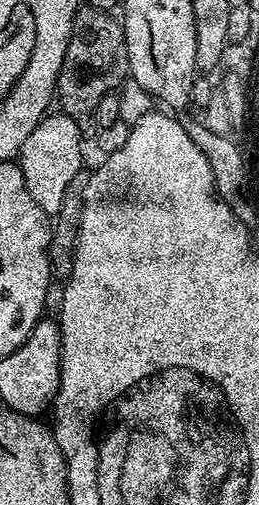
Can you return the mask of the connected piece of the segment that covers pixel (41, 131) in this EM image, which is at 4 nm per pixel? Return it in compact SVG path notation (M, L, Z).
M65 114L44 115L37 129L33 129L29 137L25 137L25 145L21 145L17 162L25 177L25 189L29 189L29 197L33 197L37 205L41 205L48 217L55 217L62 209L63 202L67 199L67 190L83 167L83 139L85 132L79 128L77 121Z

